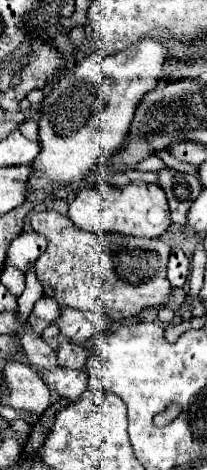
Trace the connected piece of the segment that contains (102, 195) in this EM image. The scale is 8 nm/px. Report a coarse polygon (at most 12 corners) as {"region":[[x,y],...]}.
{"region":[[154,183],[84,187],[68,219],[82,231],[160,237],[170,227]]}

